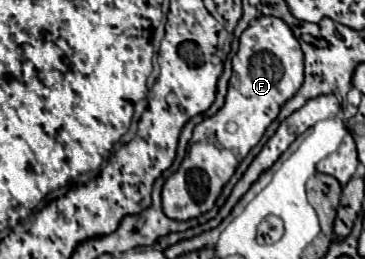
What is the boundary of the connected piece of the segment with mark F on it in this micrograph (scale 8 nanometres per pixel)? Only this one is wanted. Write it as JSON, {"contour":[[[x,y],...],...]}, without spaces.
{"contour":[[[259,17],[249,25],[233,57],[233,77],[223,109],[203,119],[189,141],[187,155],[177,173],[163,185],[163,213],[175,221],[189,221],[211,211],[237,165],[259,143],[281,107],[303,85],[303,51],[291,29],[277,17]]]}

